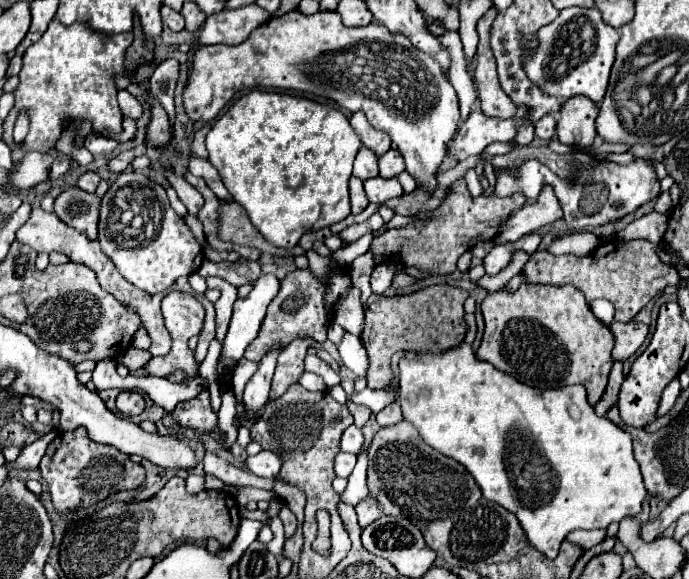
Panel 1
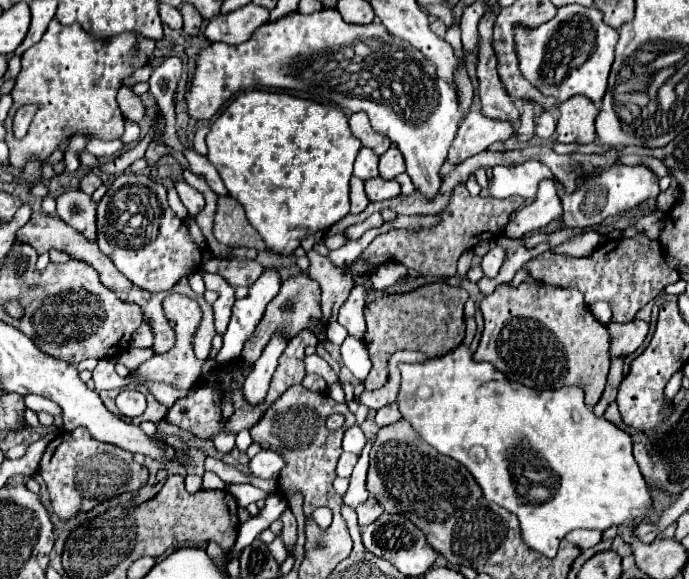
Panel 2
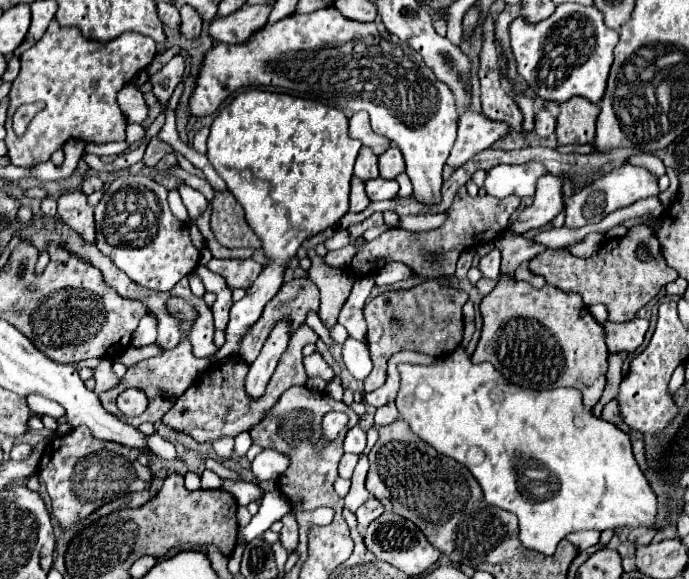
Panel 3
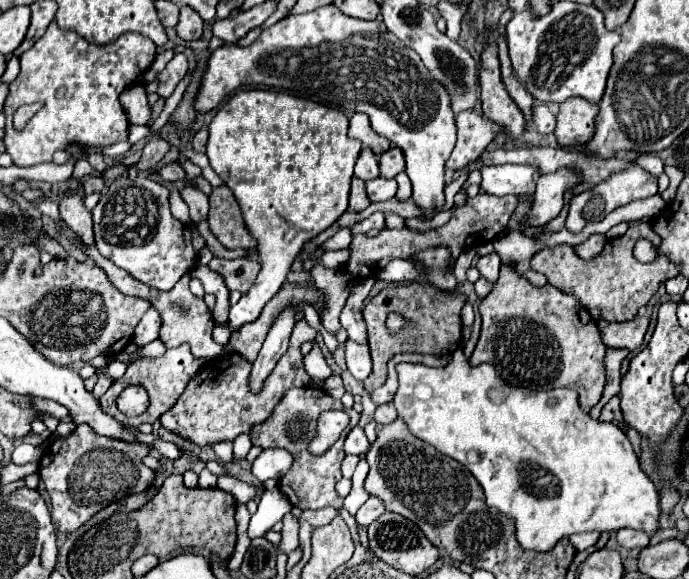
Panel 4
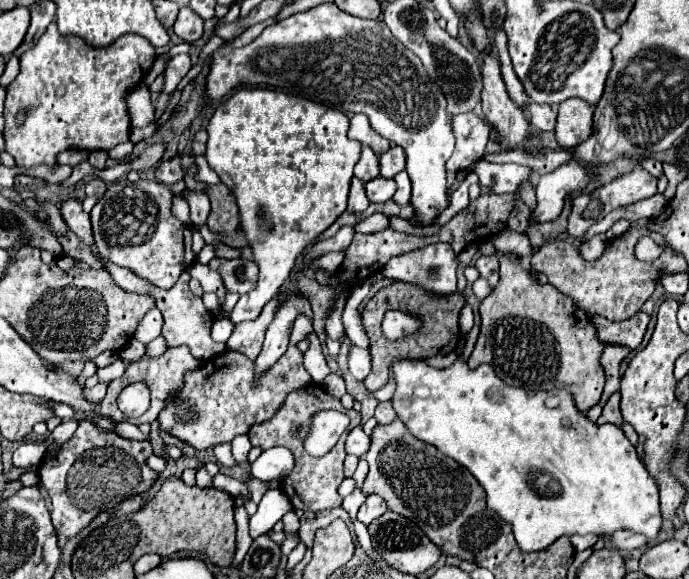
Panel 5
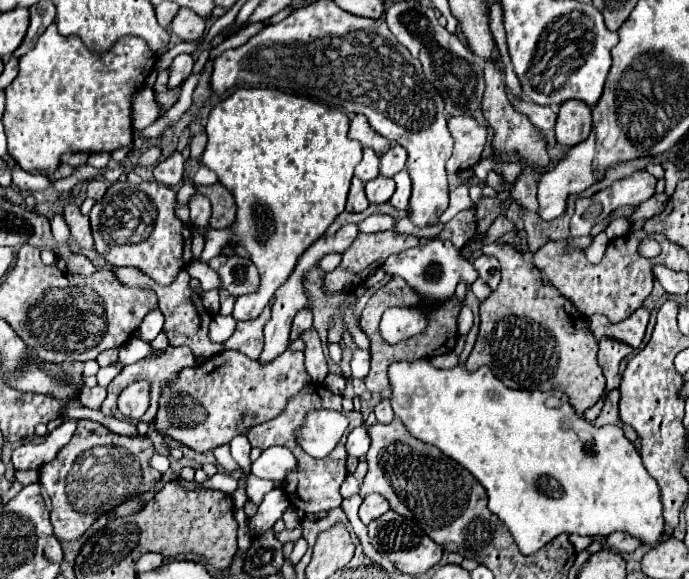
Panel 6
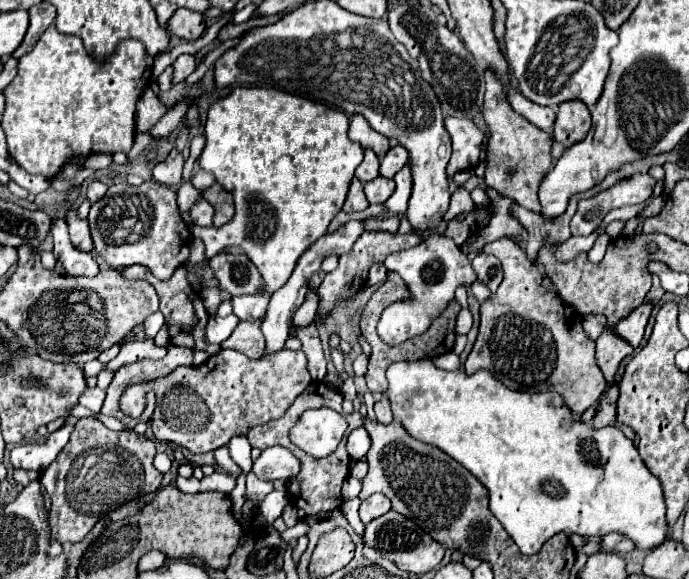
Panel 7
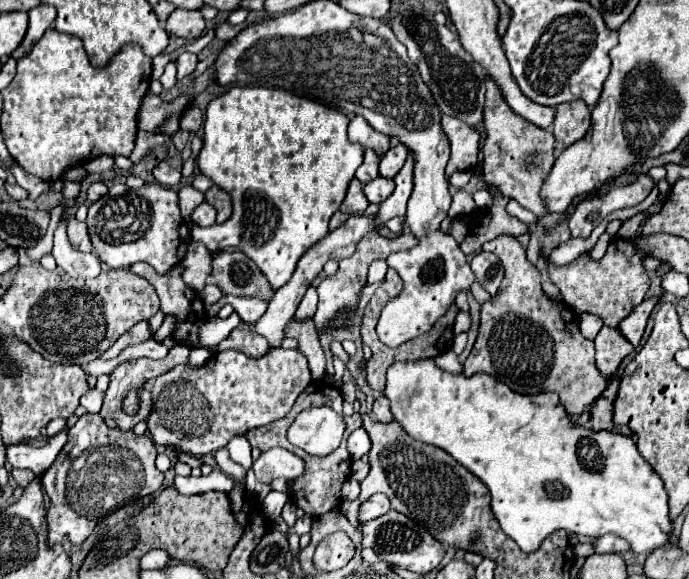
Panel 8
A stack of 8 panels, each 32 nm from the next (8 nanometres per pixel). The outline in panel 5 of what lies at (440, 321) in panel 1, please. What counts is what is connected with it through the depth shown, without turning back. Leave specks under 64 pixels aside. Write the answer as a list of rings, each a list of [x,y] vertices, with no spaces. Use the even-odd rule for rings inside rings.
[[[392,282],[390,286],[378,290],[366,304],[362,312],[364,328],[370,338],[370,354],[372,354],[372,372],[364,380],[364,386],[368,392],[376,392],[388,382],[388,366],[396,356],[436,356],[436,354],[450,354],[456,350],[460,340],[460,328],[458,328],[458,316],[464,306],[464,296],[460,292],[454,292],[450,296],[436,296],[416,284],[406,282]],[[388,310],[400,310],[408,312],[410,316],[420,320],[420,328],[416,334],[402,336],[400,340],[388,340],[382,332],[382,320]]]

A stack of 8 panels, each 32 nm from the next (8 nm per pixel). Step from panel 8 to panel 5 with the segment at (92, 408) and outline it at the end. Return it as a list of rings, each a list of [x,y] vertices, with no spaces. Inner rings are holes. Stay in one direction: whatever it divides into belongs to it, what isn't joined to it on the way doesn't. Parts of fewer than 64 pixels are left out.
[[[98,382],[94,388],[86,388],[86,394],[88,394],[88,400],[92,400],[94,404],[100,404],[100,400],[104,398],[104,394],[106,394],[106,388],[108,388],[108,384],[106,382]]]

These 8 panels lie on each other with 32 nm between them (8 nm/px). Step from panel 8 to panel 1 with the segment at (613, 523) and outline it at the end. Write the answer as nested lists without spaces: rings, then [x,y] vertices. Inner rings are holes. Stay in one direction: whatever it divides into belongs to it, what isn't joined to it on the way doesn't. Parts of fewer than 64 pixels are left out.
[[[462,342],[456,348],[450,348],[446,352],[420,352],[414,360],[402,358],[398,362],[400,368],[400,406],[402,406],[402,414],[408,422],[412,422],[418,430],[418,434],[422,436],[422,440],[440,450],[444,456],[454,458],[456,462],[460,462],[462,466],[466,466],[466,470],[474,476],[476,484],[480,486],[482,494],[490,500],[494,500],[496,504],[504,506],[506,510],[510,510],[518,522],[522,524],[528,542],[540,550],[542,554],[546,554],[548,558],[556,558],[558,556],[558,548],[564,542],[564,538],[572,532],[572,530],[594,530],[594,528],[608,528],[610,522],[620,522],[624,516],[634,516],[642,510],[642,502],[646,500],[648,492],[644,488],[644,480],[640,474],[640,466],[634,460],[632,454],[632,438],[628,432],[624,432],[622,428],[618,428],[616,424],[612,424],[606,418],[596,416],[594,408],[588,404],[586,398],[586,388],[582,384],[576,386],[564,386],[564,388],[556,388],[556,390],[538,390],[526,384],[520,384],[514,376],[506,376],[504,372],[500,372],[498,368],[494,368],[488,362],[482,362],[474,356],[474,350],[470,344]]]

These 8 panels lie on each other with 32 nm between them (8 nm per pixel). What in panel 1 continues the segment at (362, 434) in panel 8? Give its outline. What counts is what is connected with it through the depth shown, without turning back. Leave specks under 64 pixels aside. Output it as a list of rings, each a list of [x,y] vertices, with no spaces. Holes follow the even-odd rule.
[[[354,424],[348,426],[340,438],[340,450],[342,452],[352,452],[352,454],[358,454],[360,448],[362,448],[362,442],[364,442],[364,436],[362,436],[362,430],[356,428]]]

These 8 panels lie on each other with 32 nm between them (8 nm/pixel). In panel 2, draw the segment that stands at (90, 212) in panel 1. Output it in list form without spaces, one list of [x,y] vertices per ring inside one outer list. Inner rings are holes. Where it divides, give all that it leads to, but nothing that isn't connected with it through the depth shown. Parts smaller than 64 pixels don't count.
[[[66,190],[56,198],[56,214],[68,226],[86,236],[86,240],[96,240],[96,202],[90,194],[82,190]]]

